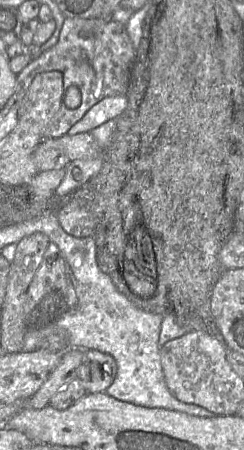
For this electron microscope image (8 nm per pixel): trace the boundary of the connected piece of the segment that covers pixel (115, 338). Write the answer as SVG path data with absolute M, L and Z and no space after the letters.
M44 213L32 220L35 220L35 224L44 224L43 228L38 232L47 235L50 242L56 244L73 273L73 282L77 294L77 306L59 319L56 324L56 329L61 329L60 332L65 332L68 338L68 349L99 350L111 355L117 362L117 376L114 382L107 388L106 393L116 399L140 406L180 411L198 417L210 418L216 416L214 413L199 405L180 401L170 392L165 382L160 362L161 347L158 344L161 323L164 316L138 308L118 291L112 279L104 273L98 265L94 237L76 238L67 234L62 229L56 213Z

